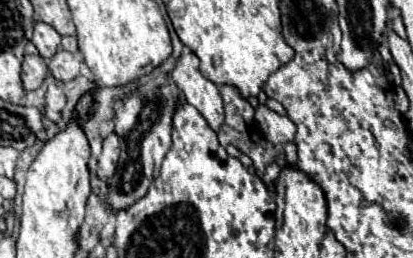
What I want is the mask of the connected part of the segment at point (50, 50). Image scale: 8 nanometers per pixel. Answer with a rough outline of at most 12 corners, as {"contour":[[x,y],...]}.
{"contour":[[46,23],[34,25],[32,43],[44,59],[60,47],[60,35]]}

